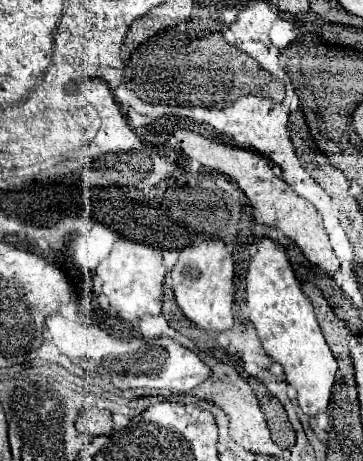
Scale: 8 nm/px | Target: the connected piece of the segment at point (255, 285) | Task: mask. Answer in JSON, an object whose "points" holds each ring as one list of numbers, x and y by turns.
{"points":[[262,238,246,276,246,304,250,308,250,320,258,330,258,338,266,354,284,368,288,384,296,388,302,412,316,416,318,412,326,412,330,404,338,362,320,332,314,308,298,281,286,252,270,238]]}

